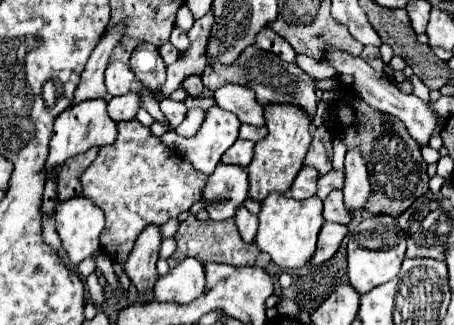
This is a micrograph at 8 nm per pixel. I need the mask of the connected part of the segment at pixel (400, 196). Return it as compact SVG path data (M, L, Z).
M344 88L338 102L338 122L344 142L348 146L358 146L366 158L372 186L372 214L390 214L398 218L418 196L428 192L426 162L420 156L420 146L412 140L412 136L408 136L408 130L400 120L372 108L360 110L360 100L352 92L352 88Z

